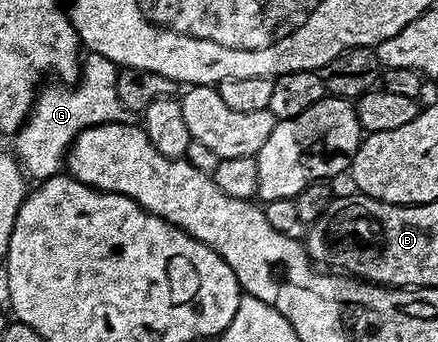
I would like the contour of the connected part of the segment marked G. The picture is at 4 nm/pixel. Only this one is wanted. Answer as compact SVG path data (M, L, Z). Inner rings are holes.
M90 53L87 58L81 66L80 80L77 83L53 83L48 89L43 88L39 92L25 125L16 134L16 156L31 178L59 176L66 154L70 152L70 145L80 135L80 131L93 125L131 120L132 115L122 106L120 95L116 91L119 66L113 65L99 53Z

